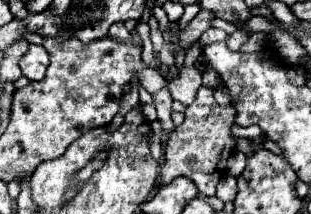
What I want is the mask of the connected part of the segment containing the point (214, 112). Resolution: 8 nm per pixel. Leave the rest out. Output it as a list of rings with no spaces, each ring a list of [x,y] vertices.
[[[202,86],[198,90],[194,102],[186,106],[184,112],[186,120],[178,128],[174,128],[174,132],[166,142],[164,164],[160,170],[164,184],[170,184],[178,176],[186,176],[198,186],[200,194],[214,196],[216,184],[224,176],[226,162],[236,150],[236,140],[238,140],[236,136],[232,136],[232,124],[229,124],[231,109],[235,109],[234,106],[224,107],[217,104],[212,88]]]

